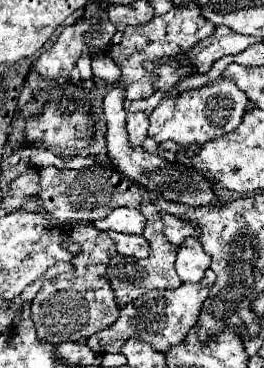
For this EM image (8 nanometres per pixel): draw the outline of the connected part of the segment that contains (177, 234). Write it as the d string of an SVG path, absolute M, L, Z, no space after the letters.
M161 213L161 219L163 219L163 233L165 233L167 241L173 245L181 245L181 241L185 237L197 237L199 235L199 231L193 225L189 225L187 221L183 221L179 217L173 217L169 213Z

